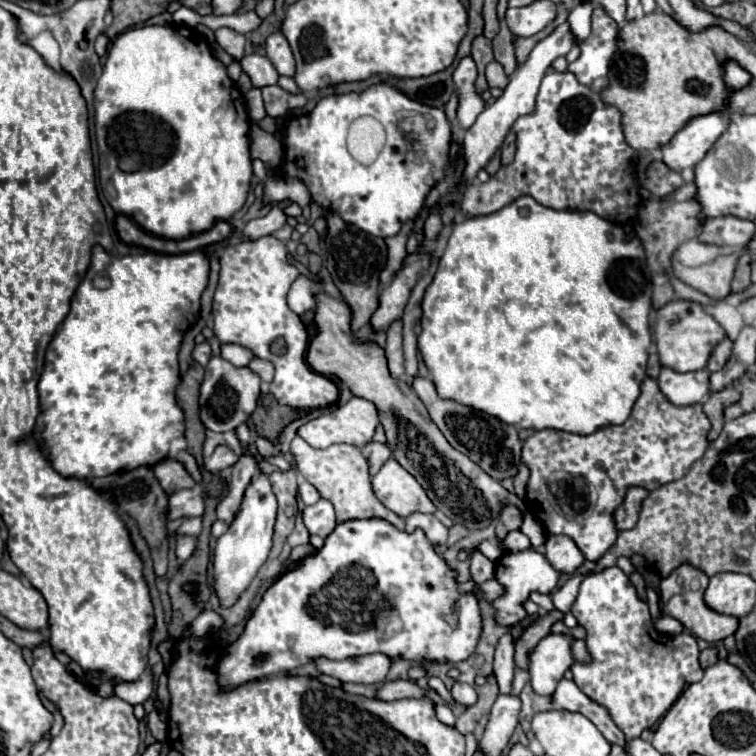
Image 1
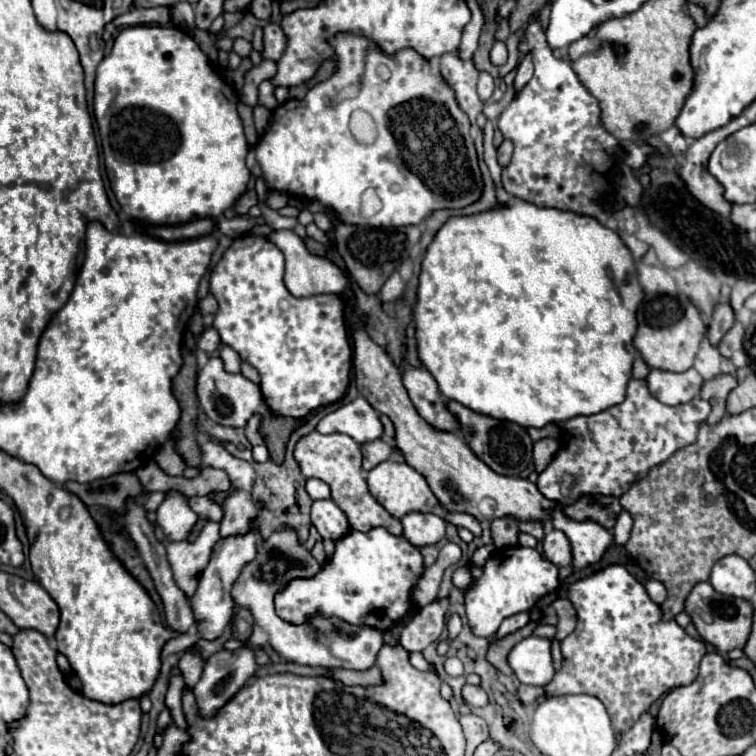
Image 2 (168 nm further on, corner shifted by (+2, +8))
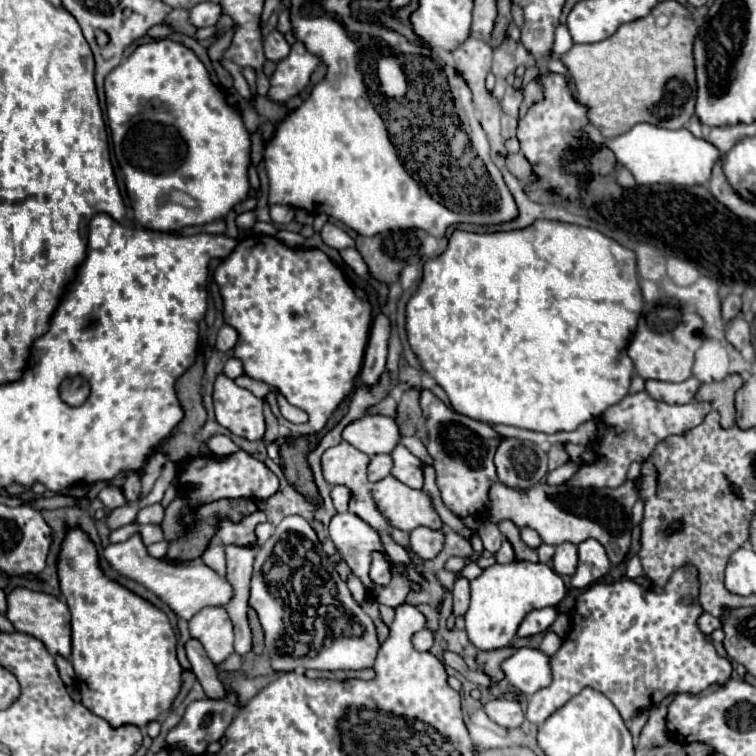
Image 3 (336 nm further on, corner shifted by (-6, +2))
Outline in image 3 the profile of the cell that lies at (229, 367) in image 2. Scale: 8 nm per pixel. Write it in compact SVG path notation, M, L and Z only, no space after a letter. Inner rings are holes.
M230 358L228 362L226 362L226 366L224 366L224 374L228 376L228 378L238 378L238 376L242 376L244 374L244 366L242 366L242 362L238 360L238 358Z

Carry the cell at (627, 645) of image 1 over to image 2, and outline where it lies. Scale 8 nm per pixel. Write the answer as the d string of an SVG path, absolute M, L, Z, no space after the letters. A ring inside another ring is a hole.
M610 564L604 570L574 582L566 596L576 610L576 628L562 640L562 668L544 686L544 694L536 698L532 706L538 706L546 698L560 694L592 694L606 706L612 726L616 726L618 732L626 732L638 720L638 716L648 712L652 702L662 694L678 686L688 686L696 680L700 660L706 654L704 642L690 638L674 620L664 622L662 608L652 602L644 586L624 566Z

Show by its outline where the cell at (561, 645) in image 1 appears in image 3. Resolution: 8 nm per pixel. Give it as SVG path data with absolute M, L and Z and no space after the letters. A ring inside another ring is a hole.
M518 648L514 656L502 662L502 670L508 682L526 696L552 684L550 656L538 648Z

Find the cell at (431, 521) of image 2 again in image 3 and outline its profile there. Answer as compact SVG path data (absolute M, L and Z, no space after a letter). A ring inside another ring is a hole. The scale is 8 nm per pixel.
M420 526L410 532L410 548L422 560L434 558L442 550L442 546L444 546L442 530L428 530L426 526Z

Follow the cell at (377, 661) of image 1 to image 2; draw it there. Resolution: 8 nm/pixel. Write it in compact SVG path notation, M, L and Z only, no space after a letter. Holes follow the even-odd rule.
M294 528L274 530L266 540L258 542L258 552L252 562L244 566L240 578L232 586L232 600L252 612L256 624L268 634L270 646L288 662L322 666L322 668L350 668L364 670L376 664L376 652L382 648L382 634L370 626L356 626L340 620L338 616L324 618L322 614L310 614L304 624L290 624L276 614L274 596L282 592L294 578L312 578L322 570L322 564L310 554L298 540ZM316 632L322 632L316 636Z

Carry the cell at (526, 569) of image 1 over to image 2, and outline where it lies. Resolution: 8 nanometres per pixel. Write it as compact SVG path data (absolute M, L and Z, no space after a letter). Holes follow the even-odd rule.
M512 546L496 550L484 564L484 574L466 590L466 616L474 636L492 638L504 618L534 608L534 604L558 586L558 568L544 560L538 550Z

